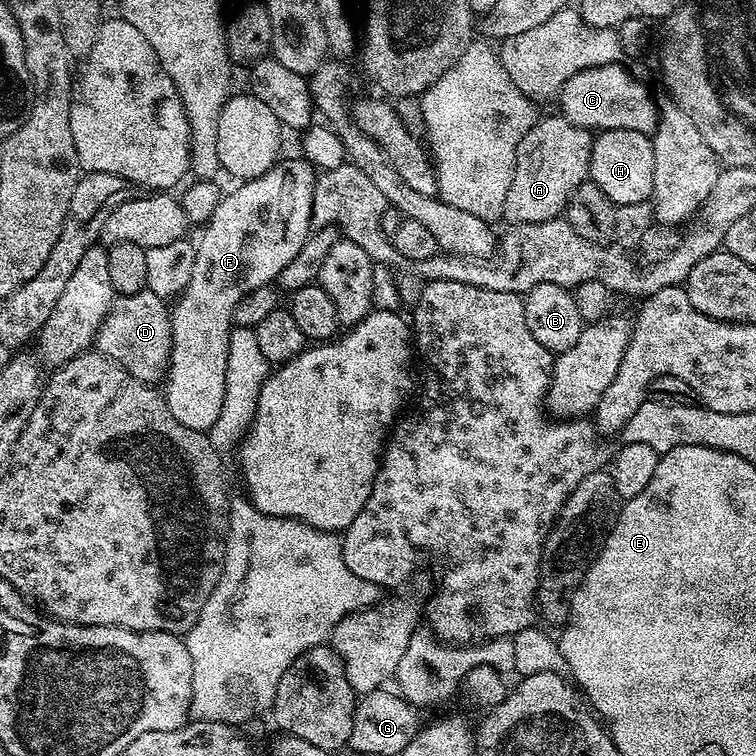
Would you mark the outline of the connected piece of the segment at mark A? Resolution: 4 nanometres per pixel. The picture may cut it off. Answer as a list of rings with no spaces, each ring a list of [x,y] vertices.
[[[560,114],[541,115],[516,148],[516,173],[510,190],[506,194],[503,219],[509,220],[509,225],[512,226],[541,224],[547,220],[557,219],[567,209],[576,187],[589,179],[588,167],[590,166],[593,139],[593,133],[589,129],[572,125]]]

